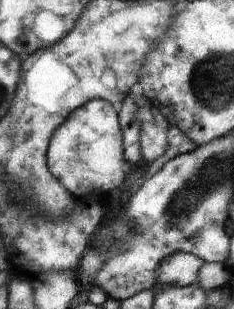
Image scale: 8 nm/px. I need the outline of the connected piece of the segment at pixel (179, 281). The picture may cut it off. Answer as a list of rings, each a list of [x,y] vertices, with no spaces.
[[[180,253],[168,256],[157,268],[157,284],[154,290],[161,291],[164,287],[175,285],[186,287],[197,280],[199,267],[204,261],[196,256]]]

